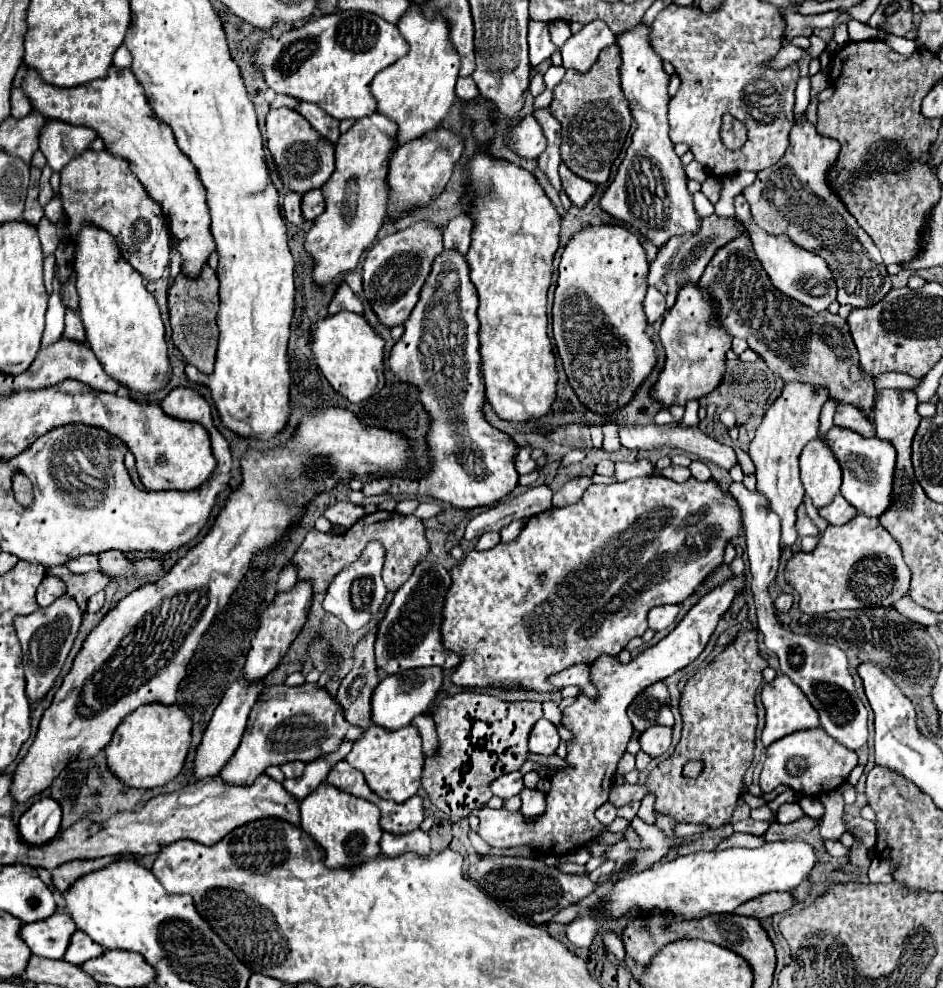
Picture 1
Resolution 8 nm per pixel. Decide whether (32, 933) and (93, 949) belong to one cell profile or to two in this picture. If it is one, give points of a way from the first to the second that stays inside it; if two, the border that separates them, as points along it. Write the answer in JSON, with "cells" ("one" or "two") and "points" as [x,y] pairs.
{"cells":"two","points":[[63,959],[64,953],[67,952],[68,945],[71,943],[71,938],[75,935],[75,932],[77,932],[78,929]]}

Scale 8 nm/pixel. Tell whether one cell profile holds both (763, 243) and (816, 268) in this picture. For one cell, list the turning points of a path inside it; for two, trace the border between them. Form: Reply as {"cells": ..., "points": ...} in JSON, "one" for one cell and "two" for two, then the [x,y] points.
{"cells":"one","points":[[788,261]]}

